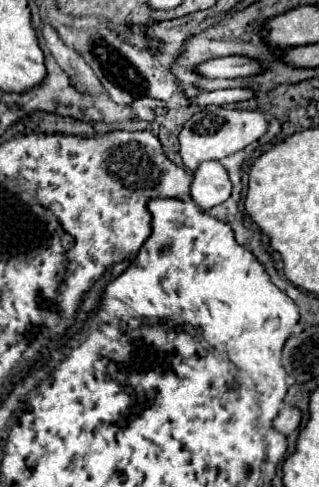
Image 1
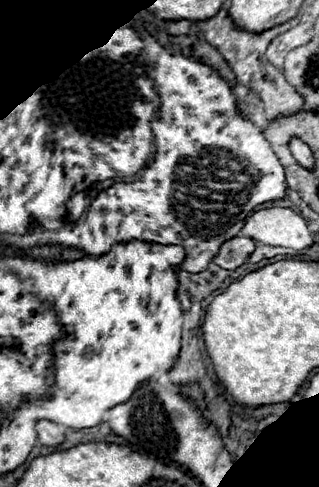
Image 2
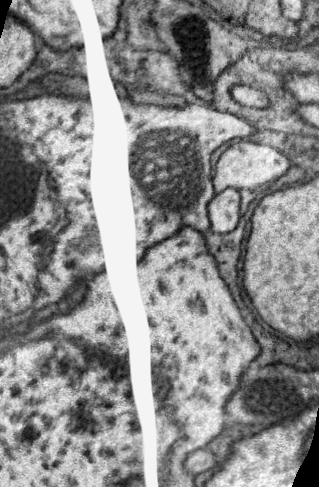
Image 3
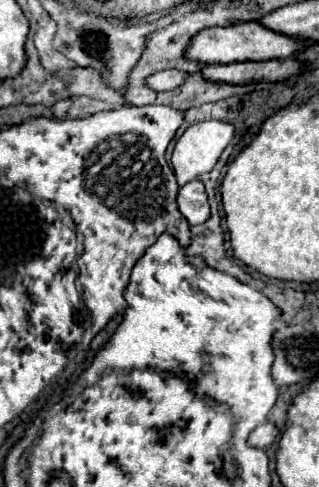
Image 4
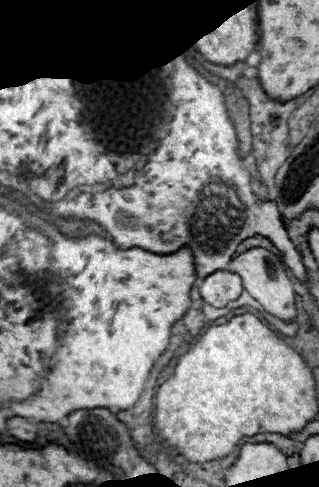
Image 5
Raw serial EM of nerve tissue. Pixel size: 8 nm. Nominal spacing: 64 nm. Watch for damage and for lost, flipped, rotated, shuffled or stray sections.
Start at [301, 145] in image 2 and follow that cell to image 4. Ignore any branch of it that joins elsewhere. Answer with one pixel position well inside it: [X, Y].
[159, 81]

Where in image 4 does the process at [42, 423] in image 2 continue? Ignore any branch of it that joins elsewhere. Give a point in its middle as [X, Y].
[265, 435]

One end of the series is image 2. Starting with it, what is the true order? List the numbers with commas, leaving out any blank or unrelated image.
2, 4, 3, 5, 1

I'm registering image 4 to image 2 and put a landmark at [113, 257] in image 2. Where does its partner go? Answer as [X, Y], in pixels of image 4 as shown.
[134, 304]

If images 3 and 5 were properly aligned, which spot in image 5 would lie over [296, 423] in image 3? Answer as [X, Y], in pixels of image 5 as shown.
[92, 465]

